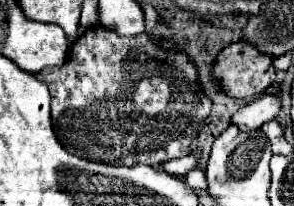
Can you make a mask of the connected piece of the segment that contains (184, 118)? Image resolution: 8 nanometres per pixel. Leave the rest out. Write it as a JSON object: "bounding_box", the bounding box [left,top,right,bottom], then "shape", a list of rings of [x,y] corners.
{"bounding_box":[37,27,211,167],"shape":[[[91,27],[87,29],[79,39],[77,43],[73,45],[73,55],[67,59],[65,65],[61,67],[47,67],[43,71],[37,73],[37,79],[43,81],[49,91],[51,91],[51,119],[53,119],[53,129],[55,129],[55,135],[59,139],[59,143],[71,151],[73,155],[77,157],[83,157],[83,159],[89,159],[89,161],[103,161],[103,163],[109,163],[109,165],[137,165],[137,163],[145,163],[145,165],[151,165],[151,167],[159,167],[163,161],[169,161],[169,159],[177,159],[177,157],[185,157],[193,151],[193,139],[197,137],[199,129],[203,127],[203,121],[205,117],[209,115],[211,111],[211,99],[205,95],[203,91],[203,85],[199,83],[199,69],[197,65],[191,65],[191,59],[187,53],[183,53],[181,49],[177,49],[175,45],[165,49],[163,43],[167,39],[161,37],[161,39],[155,39],[151,37],[147,31],[145,33],[139,33],[139,35],[119,35],[115,31],[109,31],[107,27]]]}

